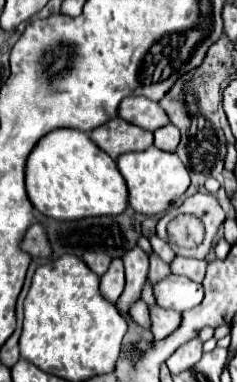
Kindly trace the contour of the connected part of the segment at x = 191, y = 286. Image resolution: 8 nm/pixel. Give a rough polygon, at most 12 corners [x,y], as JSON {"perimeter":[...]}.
{"perimeter":[[167,275],[153,289],[159,307],[179,313],[197,307],[203,285]]}

